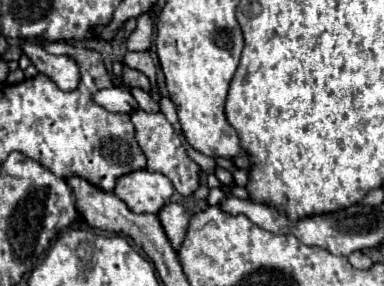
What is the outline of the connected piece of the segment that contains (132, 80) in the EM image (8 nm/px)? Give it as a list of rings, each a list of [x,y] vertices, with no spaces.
[[[124,64],[124,74],[122,74],[122,78],[124,78],[124,82],[126,82],[130,88],[138,86],[138,88],[144,88],[144,90],[148,90],[148,92],[152,90],[152,84],[150,84],[148,76],[144,76],[144,74],[138,72],[138,70],[128,68],[126,64]]]

